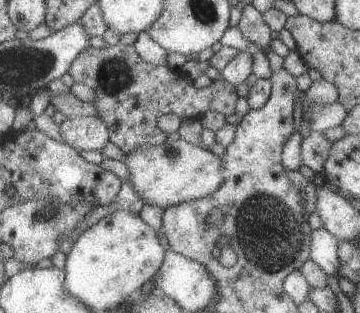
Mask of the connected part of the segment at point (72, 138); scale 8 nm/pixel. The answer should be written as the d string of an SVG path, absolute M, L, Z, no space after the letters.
M97 116L66 118L59 126L63 141L79 151L101 151L111 142L109 126Z

